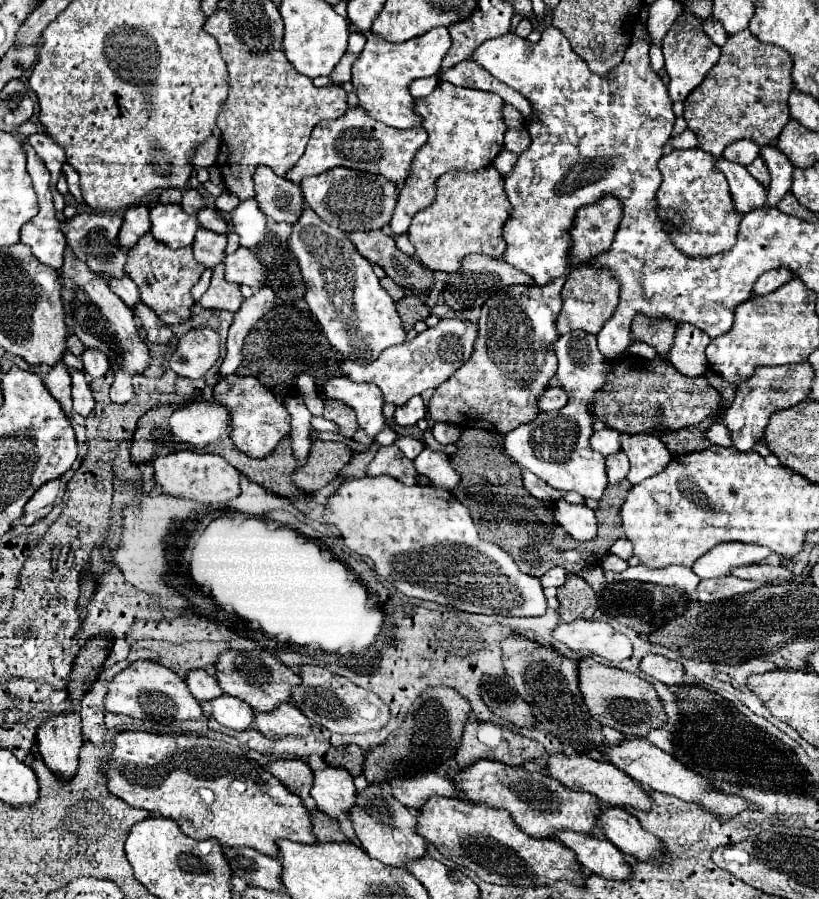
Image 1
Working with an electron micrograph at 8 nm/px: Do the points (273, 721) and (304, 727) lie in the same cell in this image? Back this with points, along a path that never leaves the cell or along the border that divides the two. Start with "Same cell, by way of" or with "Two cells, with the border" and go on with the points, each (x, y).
Same cell, by way of (303, 728)

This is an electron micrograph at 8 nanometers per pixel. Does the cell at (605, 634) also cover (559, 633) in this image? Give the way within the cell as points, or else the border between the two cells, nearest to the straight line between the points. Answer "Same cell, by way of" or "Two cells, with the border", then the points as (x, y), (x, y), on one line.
Same cell, by way of (582, 636)

